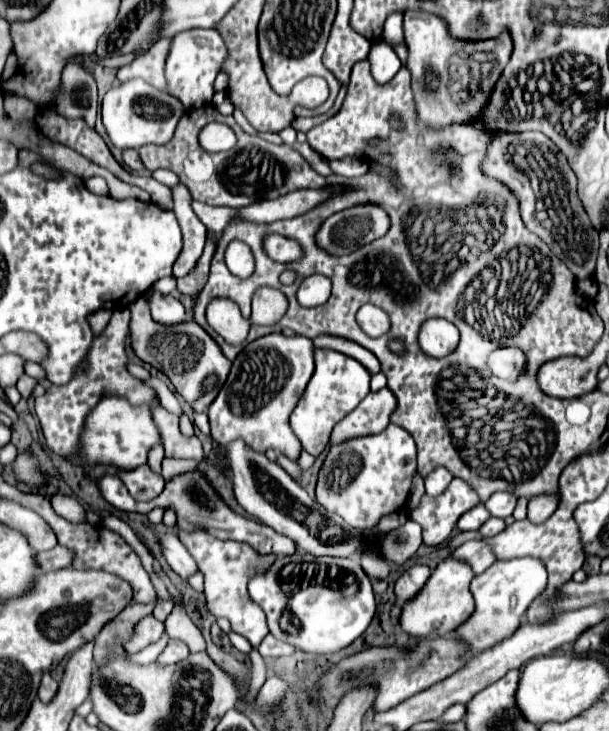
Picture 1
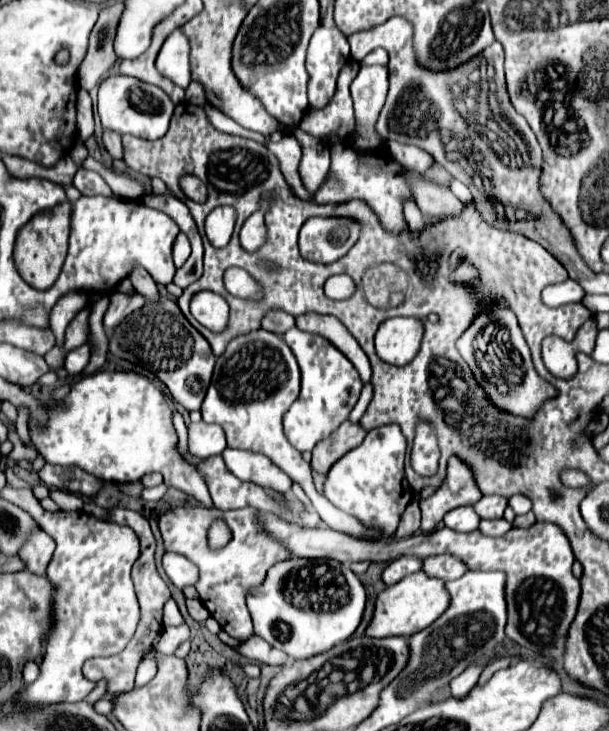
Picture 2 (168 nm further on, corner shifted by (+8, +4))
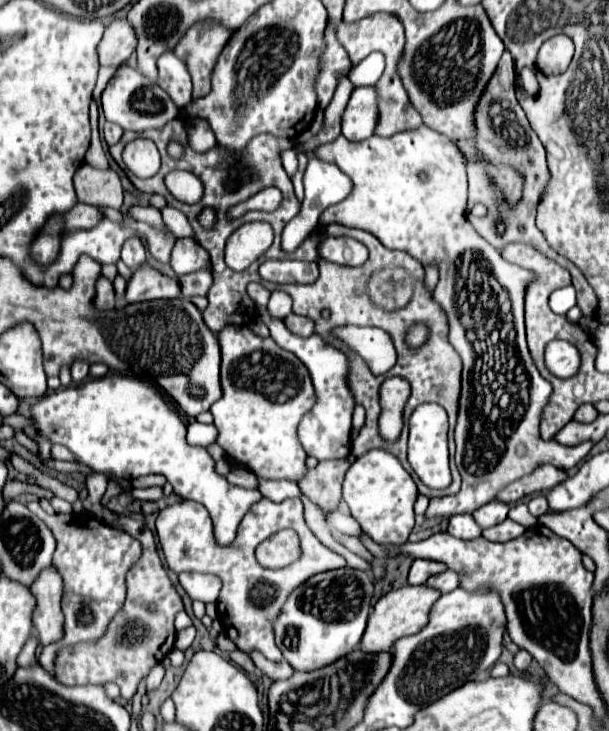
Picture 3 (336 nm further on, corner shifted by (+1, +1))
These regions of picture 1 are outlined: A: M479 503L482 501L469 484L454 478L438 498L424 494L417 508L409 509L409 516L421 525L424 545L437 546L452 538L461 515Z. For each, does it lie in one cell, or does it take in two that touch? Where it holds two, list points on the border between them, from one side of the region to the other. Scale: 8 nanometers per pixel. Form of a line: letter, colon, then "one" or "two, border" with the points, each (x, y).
A: one

